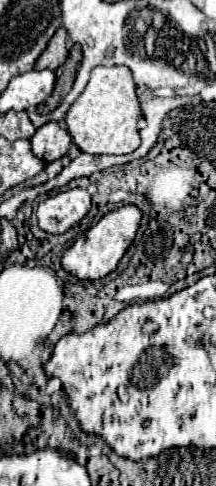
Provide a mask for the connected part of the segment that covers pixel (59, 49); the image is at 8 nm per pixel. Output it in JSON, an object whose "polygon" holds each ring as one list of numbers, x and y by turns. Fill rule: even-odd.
{"polygon":[[59,28,35,62,35,70,55,70,67,60,67,32]]}

